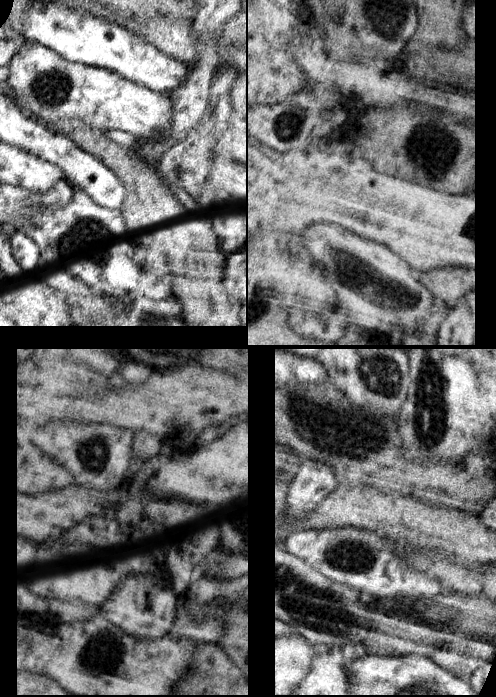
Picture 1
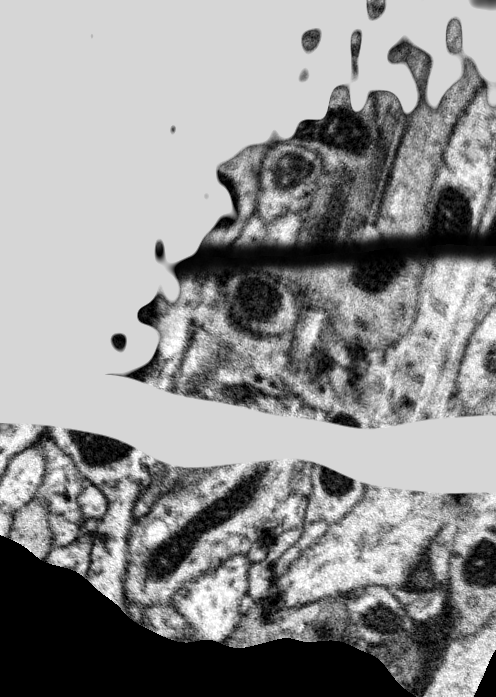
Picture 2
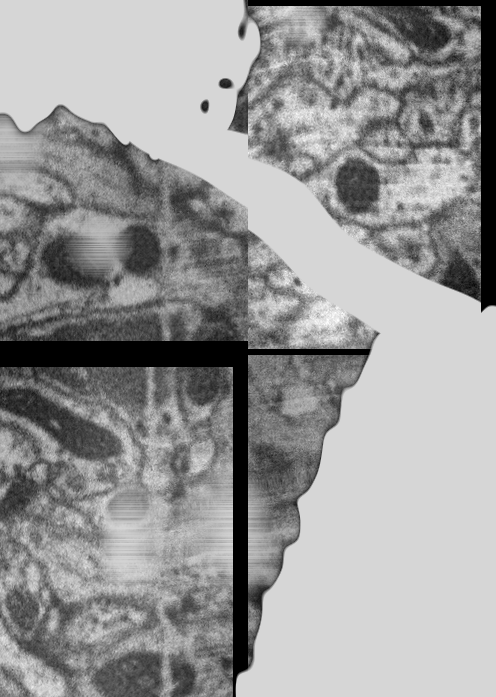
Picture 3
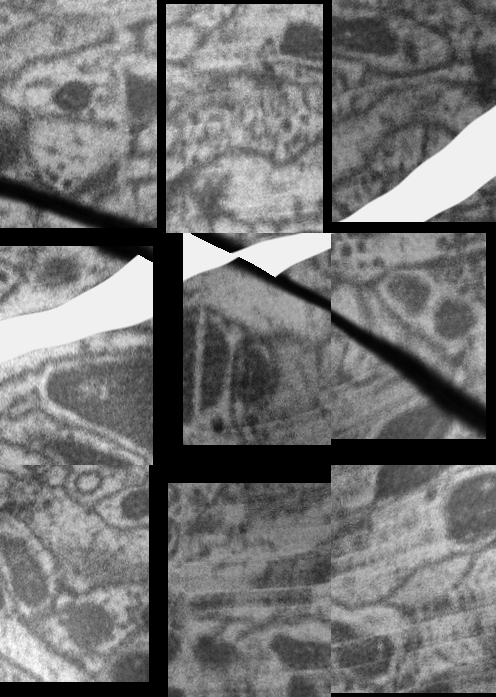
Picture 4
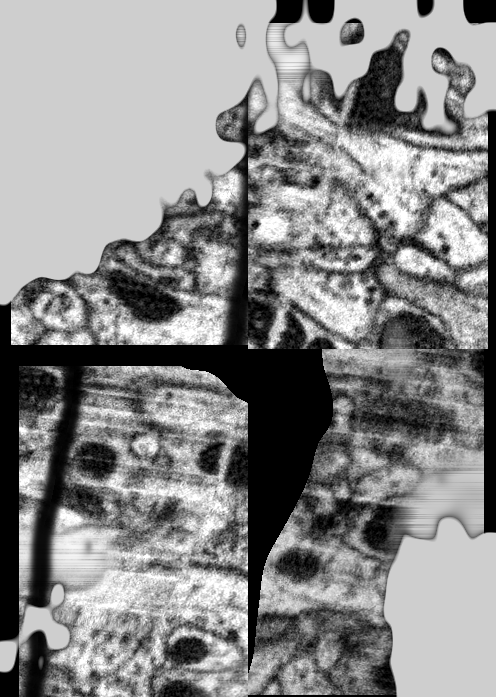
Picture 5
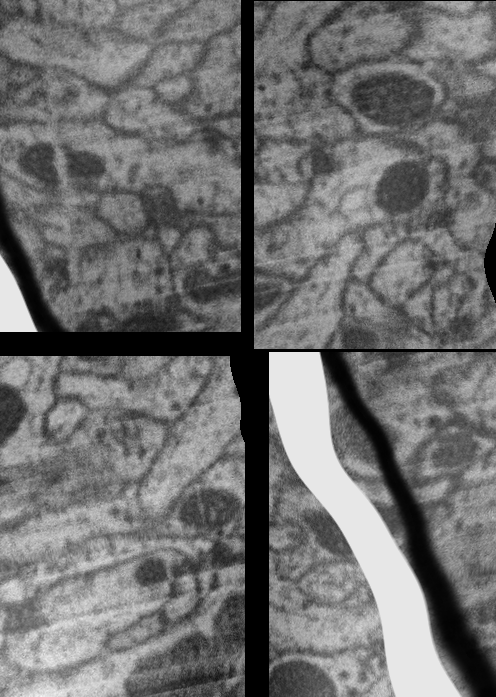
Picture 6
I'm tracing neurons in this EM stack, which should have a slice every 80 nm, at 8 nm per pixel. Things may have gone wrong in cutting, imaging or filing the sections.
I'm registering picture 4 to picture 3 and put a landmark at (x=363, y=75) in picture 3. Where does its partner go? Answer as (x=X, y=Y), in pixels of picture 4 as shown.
(x=307, y=128)

